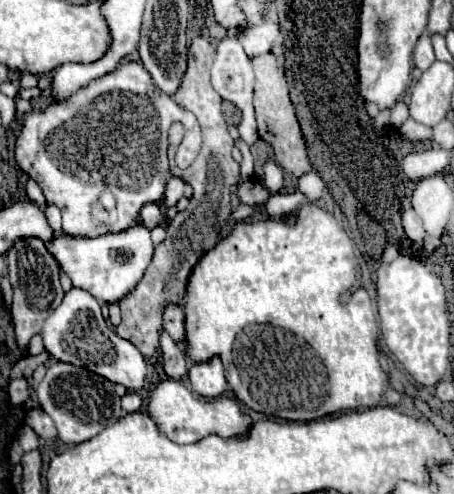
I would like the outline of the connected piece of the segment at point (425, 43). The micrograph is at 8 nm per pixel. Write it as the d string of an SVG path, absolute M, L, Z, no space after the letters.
M423 34L415 46L415 52L413 52L413 62L415 66L425 72L433 62L435 62L435 54L433 54L433 46L431 46L431 38L429 34Z

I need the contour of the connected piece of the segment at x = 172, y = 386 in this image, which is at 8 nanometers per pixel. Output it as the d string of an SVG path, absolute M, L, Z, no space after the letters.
M163 380L151 392L147 414L157 424L159 432L177 444L193 444L211 434L217 434L225 440L235 436L247 436L253 426L253 418L239 408L239 402L236 399L222 396L215 400L207 400L207 398L197 400L195 394L177 380Z

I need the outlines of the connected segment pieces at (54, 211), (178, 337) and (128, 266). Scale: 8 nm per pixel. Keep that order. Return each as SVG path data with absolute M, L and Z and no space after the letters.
M49 204L45 208L45 212L47 212L47 220L53 226L53 230L55 232L61 232L61 212L59 212L59 208L55 204Z
M167 304L163 310L163 328L175 342L183 342L183 308Z
M135 224L119 234L107 234L99 238L81 238L81 236L57 236L47 242L47 250L59 262L63 272L71 278L75 288L87 290L91 296L103 302L121 300L135 284L143 278L143 272L153 256L153 244L149 228Z

